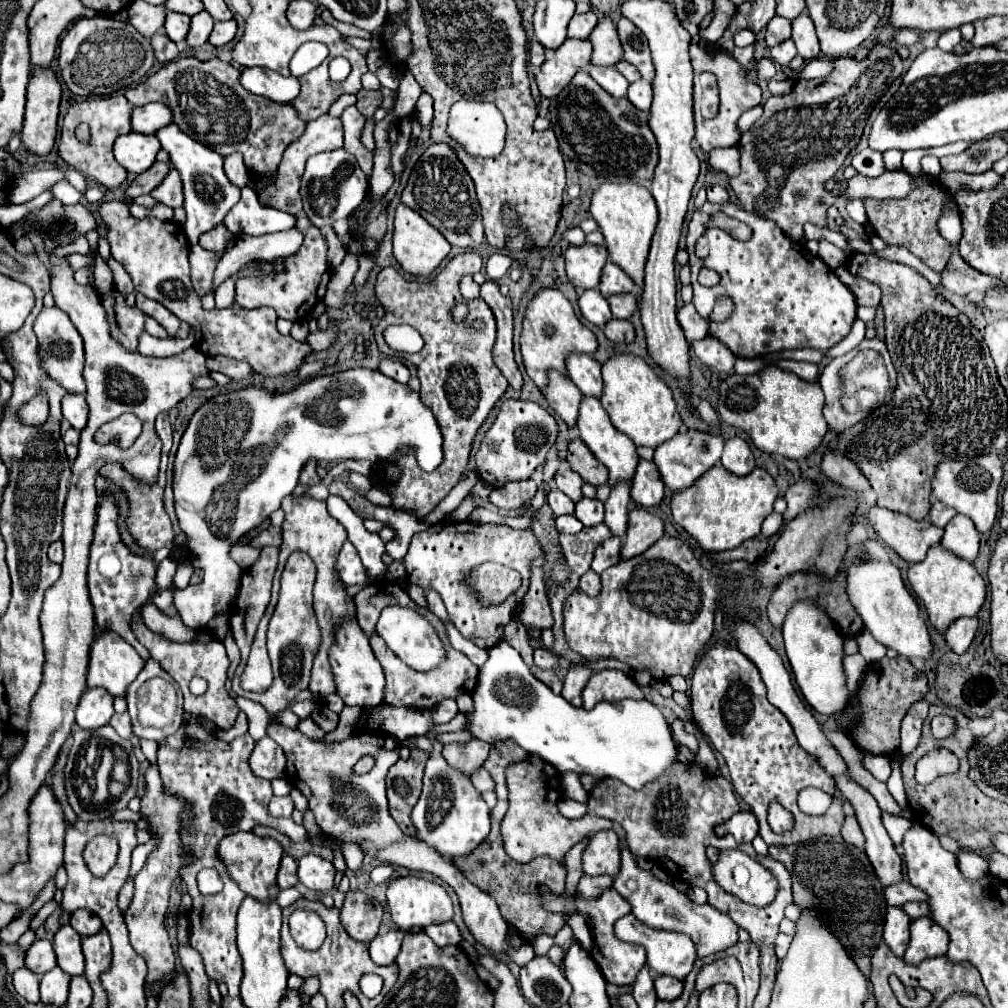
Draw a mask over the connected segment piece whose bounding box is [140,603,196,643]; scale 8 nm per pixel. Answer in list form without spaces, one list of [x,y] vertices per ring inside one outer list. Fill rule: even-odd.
[[[146,603],[140,611],[144,625],[158,633],[164,635],[166,639],[172,639],[174,643],[192,643],[192,639],[196,639],[196,629],[186,627],[178,617],[168,617],[164,613],[160,613],[154,603]]]

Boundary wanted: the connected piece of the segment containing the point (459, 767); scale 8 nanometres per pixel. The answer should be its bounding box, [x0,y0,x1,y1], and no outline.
[440,739,490,777]

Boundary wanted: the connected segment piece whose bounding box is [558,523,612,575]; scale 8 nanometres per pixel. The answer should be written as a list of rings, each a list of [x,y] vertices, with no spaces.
[[[604,523],[594,525],[594,527],[584,527],[576,535],[558,535],[570,569],[576,571],[578,575],[584,575],[590,569],[594,549],[610,535],[612,533],[608,531],[608,527]]]

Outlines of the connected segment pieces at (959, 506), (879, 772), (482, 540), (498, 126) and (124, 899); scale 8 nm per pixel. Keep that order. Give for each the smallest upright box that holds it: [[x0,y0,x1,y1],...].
[[930,455,1002,533],[862,755,890,783],[404,521,546,649],[448,101,506,157],[118,879,134,911]]

